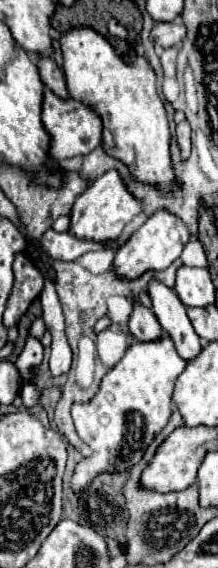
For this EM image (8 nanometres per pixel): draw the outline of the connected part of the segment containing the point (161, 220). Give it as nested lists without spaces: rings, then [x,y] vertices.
[[[167,208],[155,212],[153,216],[147,218],[147,222],[131,234],[131,238],[115,252],[113,266],[117,274],[125,278],[137,278],[145,270],[165,270],[173,260],[177,260],[189,242],[189,230],[183,224],[183,220],[175,214],[171,214]]]

